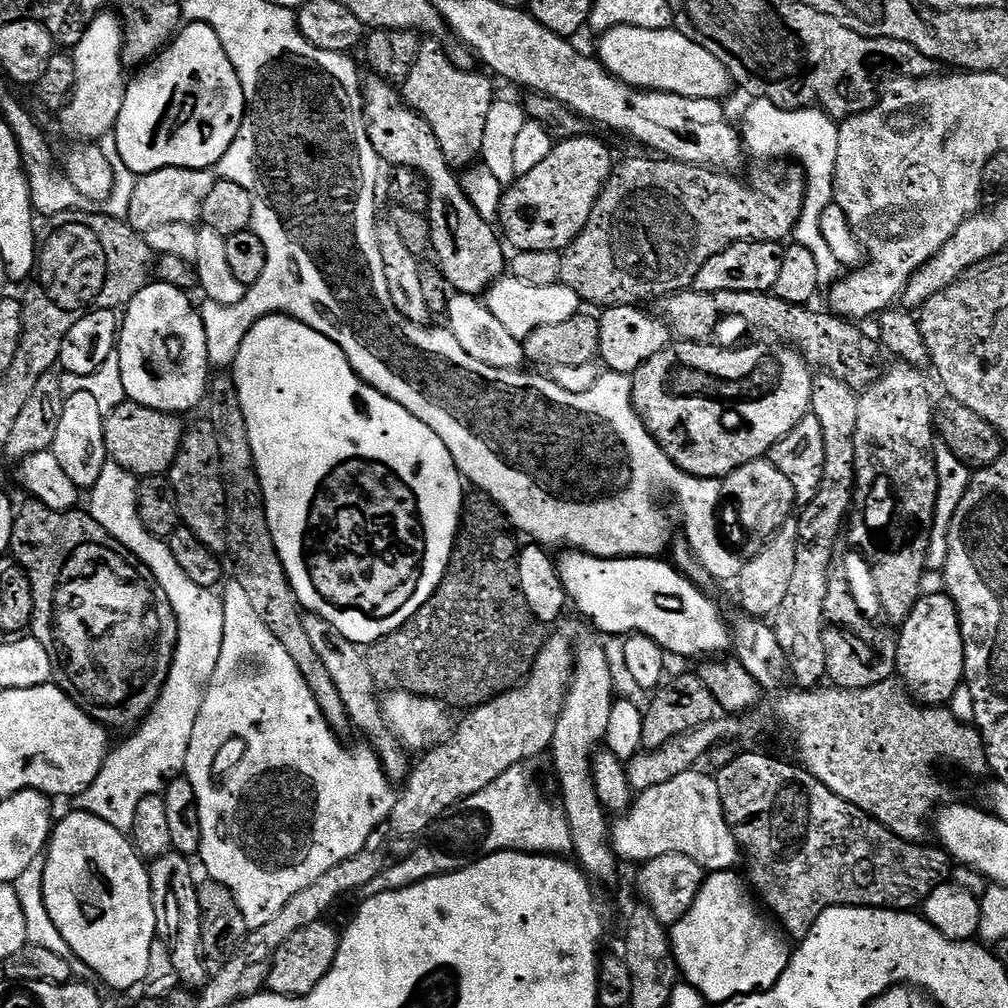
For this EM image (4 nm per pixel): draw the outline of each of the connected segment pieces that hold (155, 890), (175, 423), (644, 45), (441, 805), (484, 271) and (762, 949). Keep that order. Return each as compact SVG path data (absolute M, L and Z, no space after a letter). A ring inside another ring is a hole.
M171 851L151 861L148 877L156 915L156 936L166 942L170 950L170 958L174 958L174 970L181 985L196 990L209 979L210 972L209 969L204 969L204 960L200 957L200 952L202 953L204 948L204 939L196 893L198 880L192 877L192 863L193 861L183 856L181 852Z
M125 402L104 417L104 437L111 463L122 466L137 478L163 476L169 471L182 446L186 431L181 417L174 412L150 410L150 406Z
M614 26L599 40L600 63L611 76L632 88L703 100L720 100L730 89L726 66L722 66L710 50L702 50L698 42L690 42L690 38L677 32L675 27L646 30L638 26Z
M549 635L544 641L542 650L534 662L528 677L508 692L503 692L485 704L479 704L467 713L464 721L459 721L458 727L442 744L429 748L423 753L420 761L415 761L409 771L407 780L403 781L396 805L390 817L390 825L400 836L420 836L431 829L443 817L450 806L470 798L470 794L478 794L478 790L486 790L490 782L494 782L506 770L525 762L532 762L535 756L540 756L552 747L554 730L558 726L558 718L562 714L564 699L568 693L568 684L572 681L572 669L576 666L574 644L564 636Z
M365 75L362 80L362 95L364 97L364 121L368 127L368 137L381 161L385 165L392 164L391 166L401 168L413 168L423 176L428 184L428 210L426 215L428 225L432 230L430 248L433 253L436 251L435 263L442 274L446 276L451 291L461 296L474 297L487 293L488 289L505 275L505 245L502 243L497 229L489 221L484 220L482 214L478 214L478 210L474 210L470 198L462 190L459 175L454 171L452 165L446 162L446 154L442 154L442 146L438 146L438 138L434 134L430 122L426 122L426 118L422 118L420 113L413 110L405 102L401 89L395 83L384 80L381 76Z
M708 872L698 898L694 898L694 906L670 928L679 975L697 988L709 1005L722 1006L728 1000L766 992L788 969L789 941L762 911L745 877L738 873Z

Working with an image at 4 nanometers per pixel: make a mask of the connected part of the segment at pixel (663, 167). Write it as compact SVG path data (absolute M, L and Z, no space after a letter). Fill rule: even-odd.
M667 158L652 159L656 160L624 160L621 164L619 161L613 167L612 177L608 179L603 190L600 191L600 196L596 200L596 205L586 222L586 226L578 234L578 238L574 238L574 242L563 249L560 257L562 262L560 283L570 286L574 290L574 294L578 294L585 305L615 306L630 304L636 306L644 302L640 300L652 300L655 296L657 298L671 296L674 292L691 289L696 283L698 270L702 270L702 266L706 266L706 262L710 258L714 258L714 254L722 254L722 250L726 250L735 244L745 244L748 240L784 242L795 233L796 223L800 221L802 206L804 205L804 173L799 167L791 166L792 168L786 169L785 172L776 172L773 176L766 177L761 182L760 188L755 188L752 184L743 184L736 177L736 174L729 174L724 170L713 170L698 164L683 164Z

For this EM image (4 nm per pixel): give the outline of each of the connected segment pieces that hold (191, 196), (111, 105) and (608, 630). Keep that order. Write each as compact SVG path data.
M163 168L141 176L136 181L134 198L130 198L126 223L138 234L169 222L196 224L202 214L202 202L206 202L206 194L214 190L217 179L215 171L202 168Z
M102 12L90 22L86 34L71 49L76 67L76 86L72 100L58 113L60 128L72 142L100 142L115 129L126 87L124 26L119 15Z
M564 550L561 556L556 560L556 568L560 571L560 577L564 583L565 590L568 591L568 598L571 607L577 608L586 619L592 620L592 624L600 632L605 632L608 636L620 636L619 638L627 638L633 634L637 636L645 636L654 642L658 642L658 646L664 649L665 653L676 656L704 656L700 658L712 658L717 654L724 654L724 652L733 647L734 636L730 631L730 624L724 621L724 616L720 613L720 608L711 600L710 597L704 593L705 589L701 585L696 584L688 579L679 568L673 566L667 559L664 558L649 558L646 556L626 556L623 558L609 558L607 556L592 556L589 552L581 552L579 550Z

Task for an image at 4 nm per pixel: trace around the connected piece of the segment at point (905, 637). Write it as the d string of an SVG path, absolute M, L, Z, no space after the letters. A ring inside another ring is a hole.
M947 591L921 596L903 624L899 625L898 632L900 641L895 641L894 647L899 679L911 689L919 703L925 706L947 705L964 680L960 615Z

